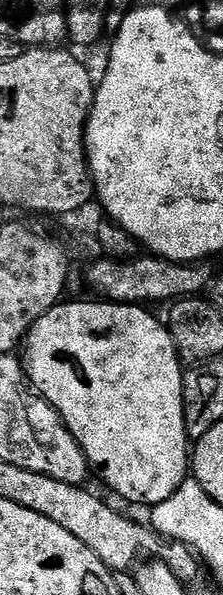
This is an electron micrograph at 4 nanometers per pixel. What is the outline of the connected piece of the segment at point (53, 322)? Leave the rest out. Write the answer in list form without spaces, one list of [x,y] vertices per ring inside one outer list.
[[[95,300],[99,302],[67,302],[54,306],[49,313],[41,316],[41,320],[31,329],[30,334],[25,339],[25,369],[28,379],[38,390],[39,395],[48,402],[52,408],[63,417],[63,422],[81,444],[81,448],[87,456],[87,461],[103,477],[103,482],[115,494],[120,494],[127,502],[136,502],[139,506],[153,508],[177,488],[181,488],[189,478],[189,435],[187,433],[187,420],[185,418],[185,408],[183,407],[183,387],[185,383],[184,363],[179,357],[177,348],[171,339],[171,331],[166,325],[163,326],[150,314],[150,309],[139,304],[124,304],[121,302],[109,302],[106,300]]]

